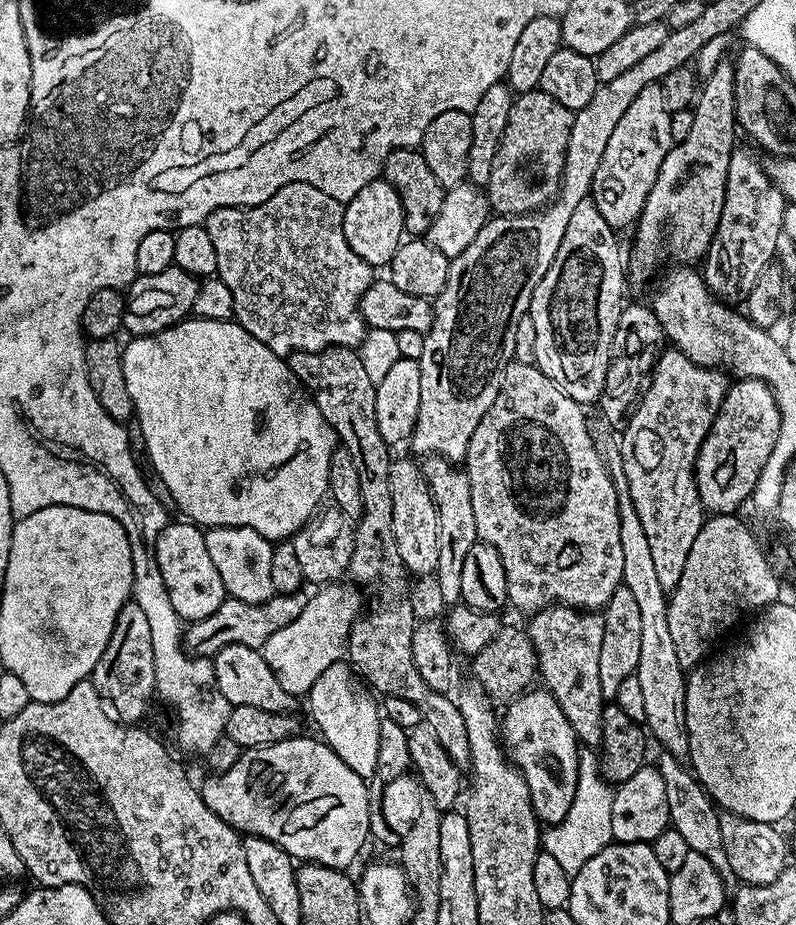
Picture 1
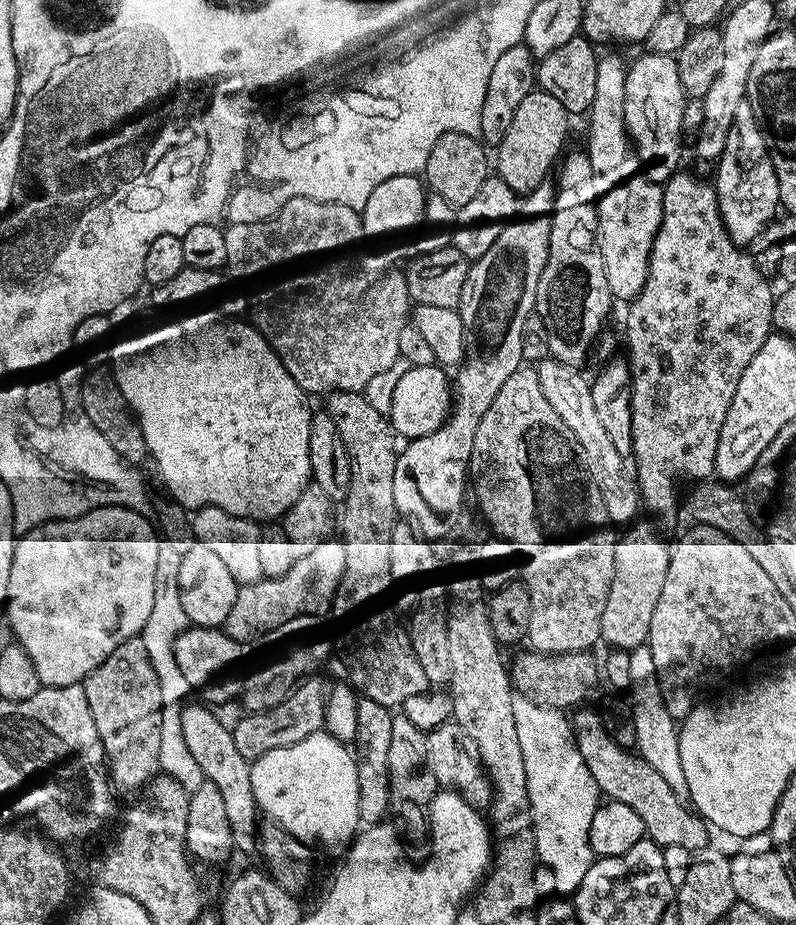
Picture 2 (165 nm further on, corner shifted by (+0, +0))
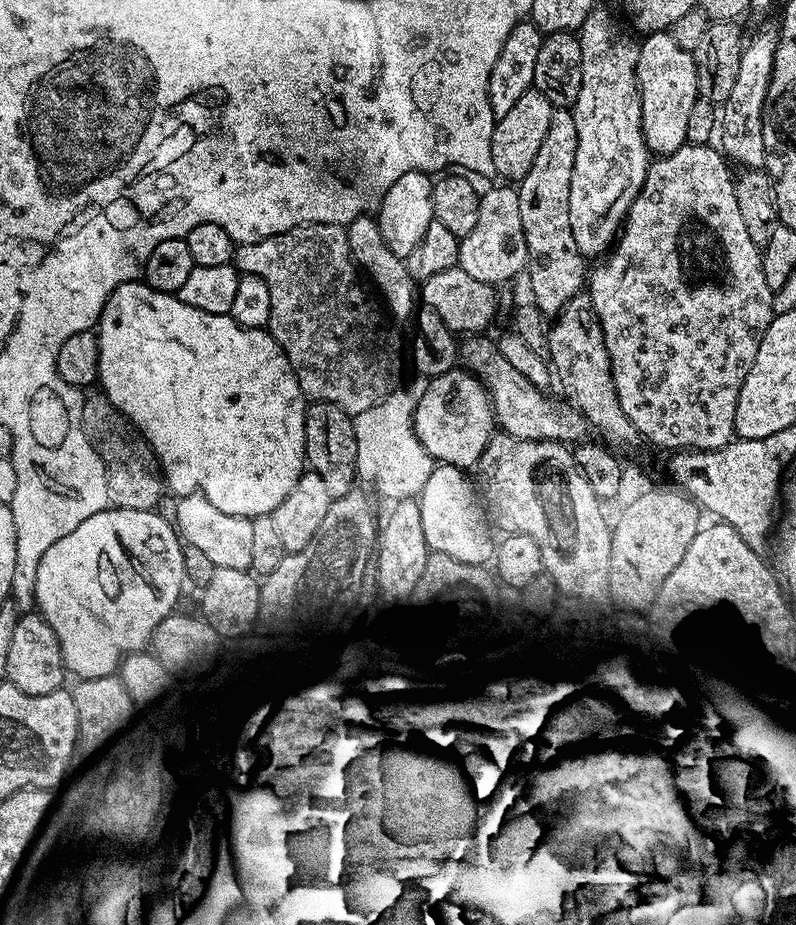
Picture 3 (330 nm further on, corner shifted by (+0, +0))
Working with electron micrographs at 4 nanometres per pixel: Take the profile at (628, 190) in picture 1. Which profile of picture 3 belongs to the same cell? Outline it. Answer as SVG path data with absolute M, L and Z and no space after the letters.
M668 30L647 33L639 45L636 81L640 84L644 140L649 153L667 154L678 150L688 140L686 126L690 110L700 95L696 63L691 52L680 45Z

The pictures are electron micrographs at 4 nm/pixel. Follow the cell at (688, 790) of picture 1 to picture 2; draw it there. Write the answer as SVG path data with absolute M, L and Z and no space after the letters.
M645 646L631 649L629 658L632 679L630 703L634 714L634 734L636 735L635 751L647 764L654 766L654 770L658 770L662 778L666 778L666 783L670 786L670 790L674 790L674 794L682 798L687 797L688 787L686 774L682 771L682 754L678 754L680 729L670 710L666 710L658 674L654 670L654 654L650 654L650 650Z

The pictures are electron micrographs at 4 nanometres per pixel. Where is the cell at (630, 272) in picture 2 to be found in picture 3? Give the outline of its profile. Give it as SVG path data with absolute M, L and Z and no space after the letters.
M597 6L578 29L582 46L582 90L578 90L578 98L570 108L574 126L578 126L578 154L574 154L570 176L570 224L574 230L574 242L578 242L581 252L588 258L603 257L613 247L627 217L628 207L646 182L650 163L642 128L640 84L636 81L640 45L637 37L625 28L616 21L614 13Z

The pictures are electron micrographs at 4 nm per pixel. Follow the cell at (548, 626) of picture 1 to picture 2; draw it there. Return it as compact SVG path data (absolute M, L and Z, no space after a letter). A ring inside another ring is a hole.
M580 706L571 713L570 721L572 733L575 736L575 746L581 752L582 762L590 770L591 777L600 788L601 797L617 800L630 810L638 813L642 818L647 839L659 844L661 849L666 846L682 846L694 854L699 854L709 847L709 825L703 816L697 814L670 786L666 778L654 770L638 754L625 750L606 734L600 721L599 711L595 707ZM685 804L685 805L684 805Z

